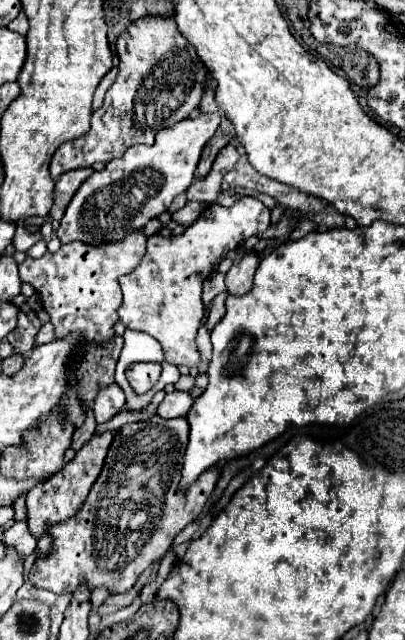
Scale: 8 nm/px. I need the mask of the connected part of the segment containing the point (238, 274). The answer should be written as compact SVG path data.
M257 251L243 255L239 261L231 265L231 269L225 275L227 293L231 295L245 295L253 285L253 275L257 271L257 265L261 263L261 257Z

